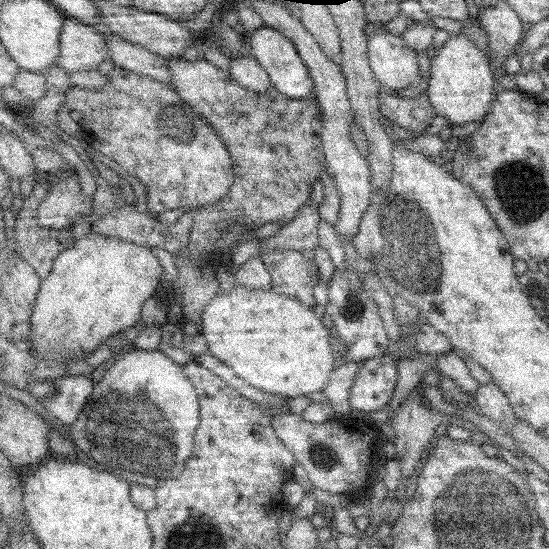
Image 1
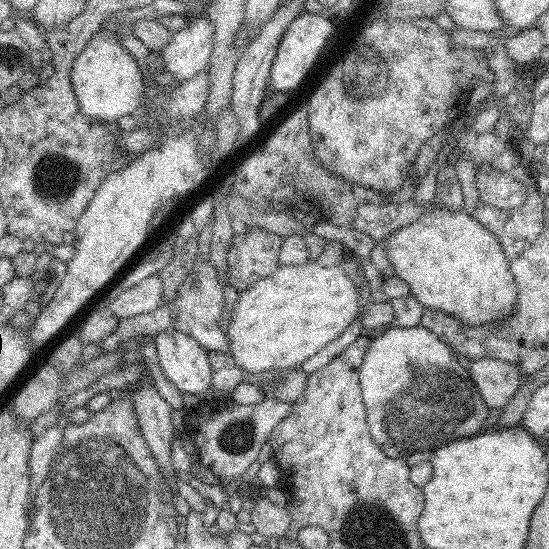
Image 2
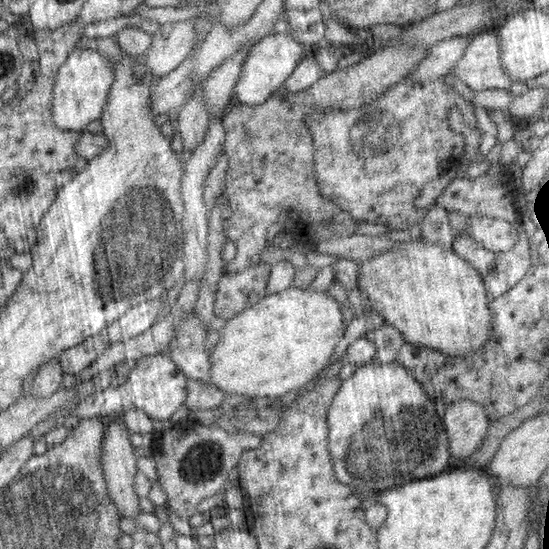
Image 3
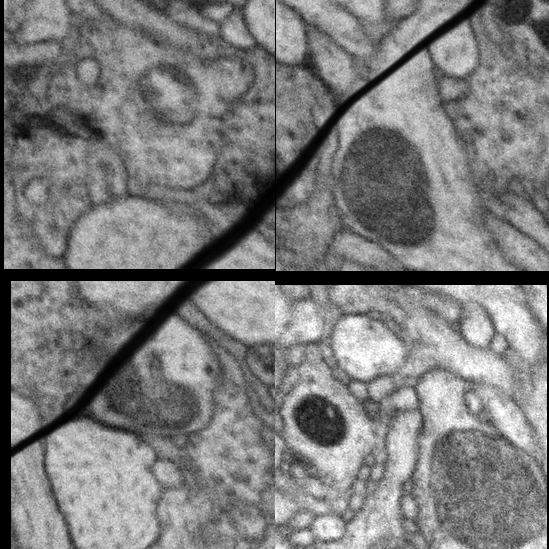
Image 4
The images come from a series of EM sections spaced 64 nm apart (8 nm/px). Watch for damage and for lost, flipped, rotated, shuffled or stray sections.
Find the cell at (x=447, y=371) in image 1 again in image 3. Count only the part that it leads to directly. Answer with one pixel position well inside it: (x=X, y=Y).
(x=73, y=362)

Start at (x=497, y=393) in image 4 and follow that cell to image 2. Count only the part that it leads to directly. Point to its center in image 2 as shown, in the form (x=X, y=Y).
(x=41, y=452)

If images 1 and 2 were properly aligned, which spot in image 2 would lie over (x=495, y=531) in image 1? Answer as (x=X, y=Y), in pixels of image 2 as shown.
(x=85, y=504)

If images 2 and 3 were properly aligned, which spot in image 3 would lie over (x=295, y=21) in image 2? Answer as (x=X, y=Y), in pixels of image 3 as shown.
(x=265, y=42)

